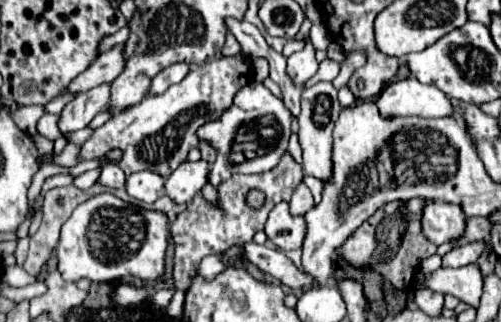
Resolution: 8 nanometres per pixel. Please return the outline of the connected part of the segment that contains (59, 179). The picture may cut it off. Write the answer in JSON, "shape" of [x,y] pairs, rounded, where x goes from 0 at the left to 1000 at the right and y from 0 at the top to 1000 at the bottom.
{"shape":[[[110,543],[110,550],[98,550],[90,568],[86,568],[86,581],[82,581],[82,599],[78,606],[86,606],[86,599],[94,599],[98,587],[106,587],[106,581],[126,581],[126,575],[142,575],[142,543]]]}

